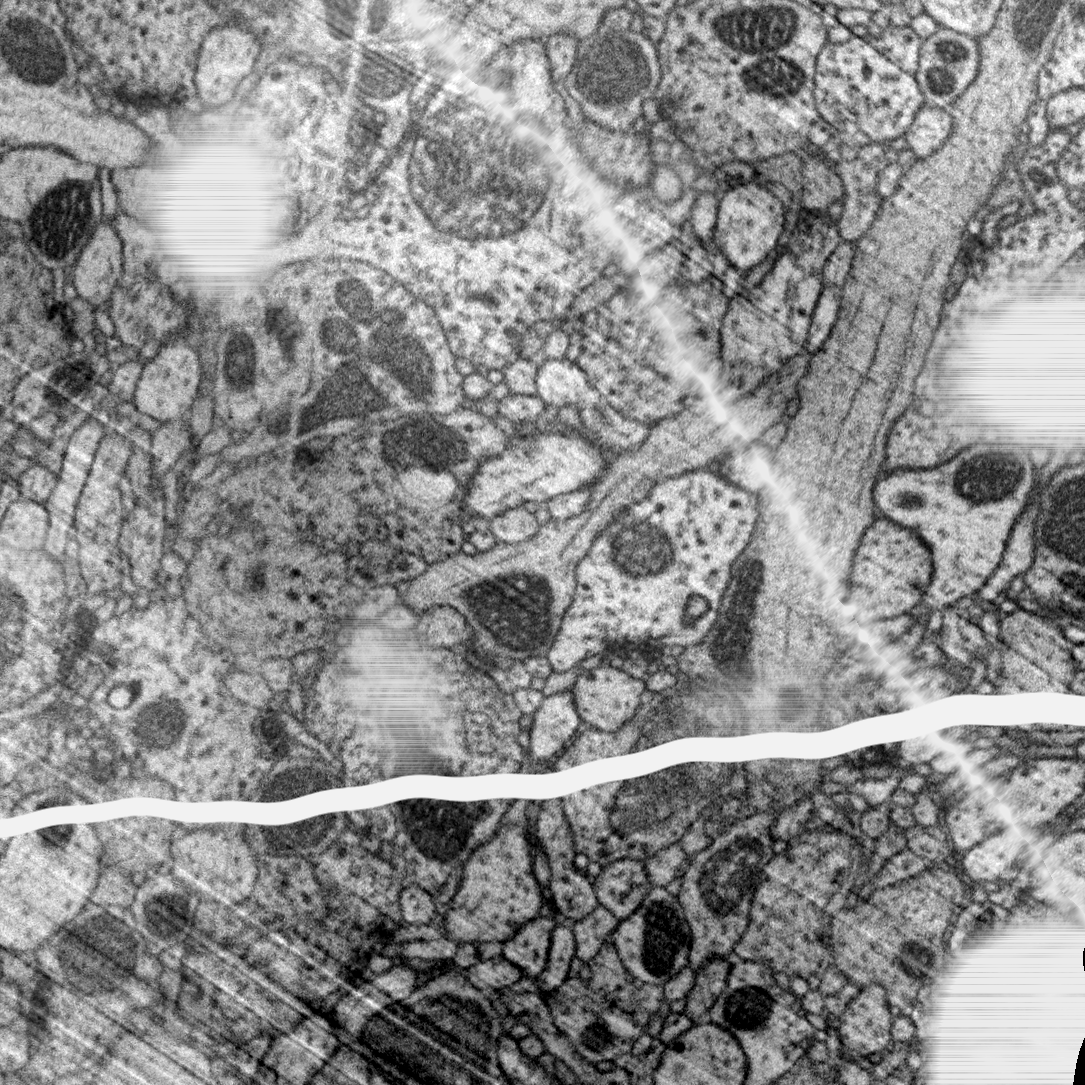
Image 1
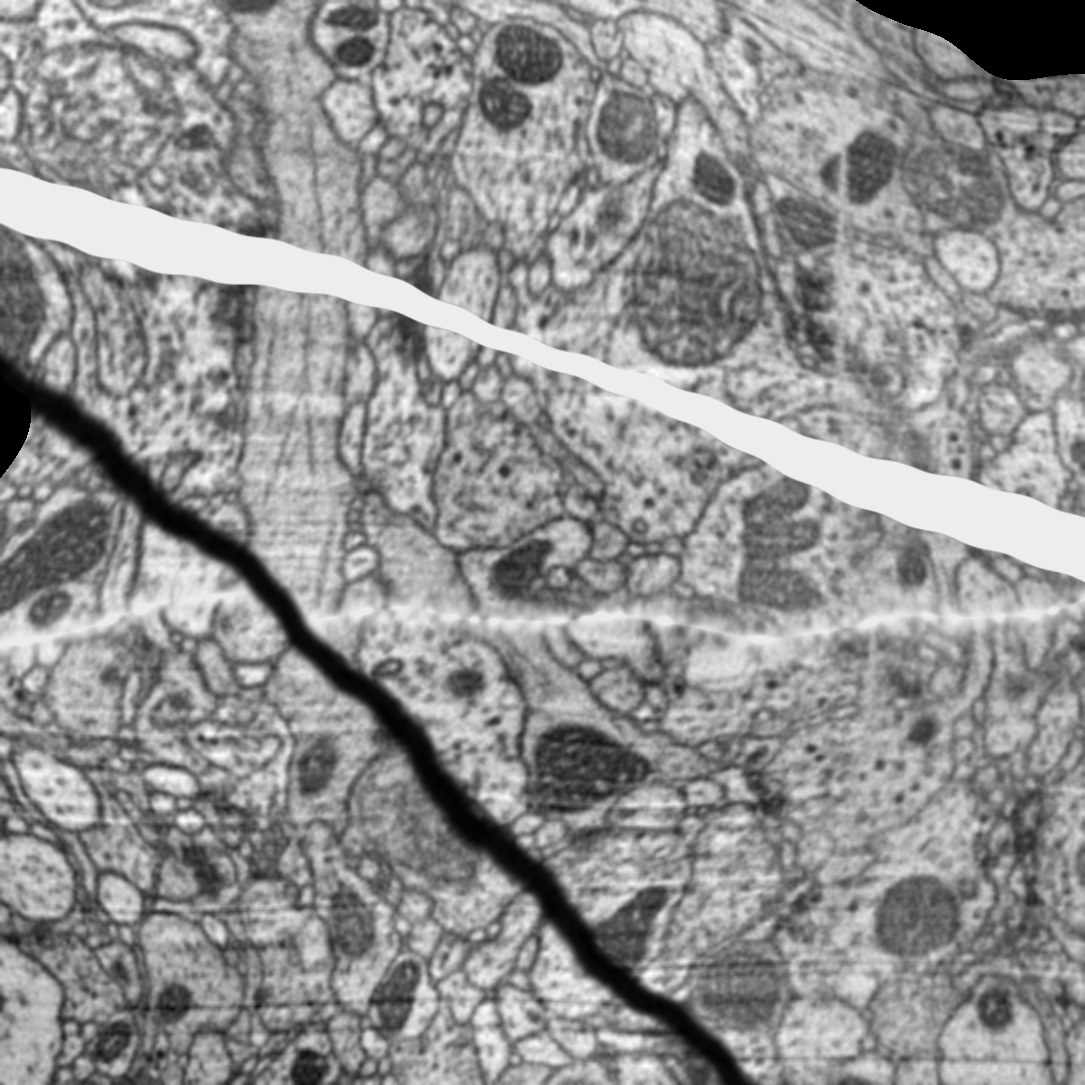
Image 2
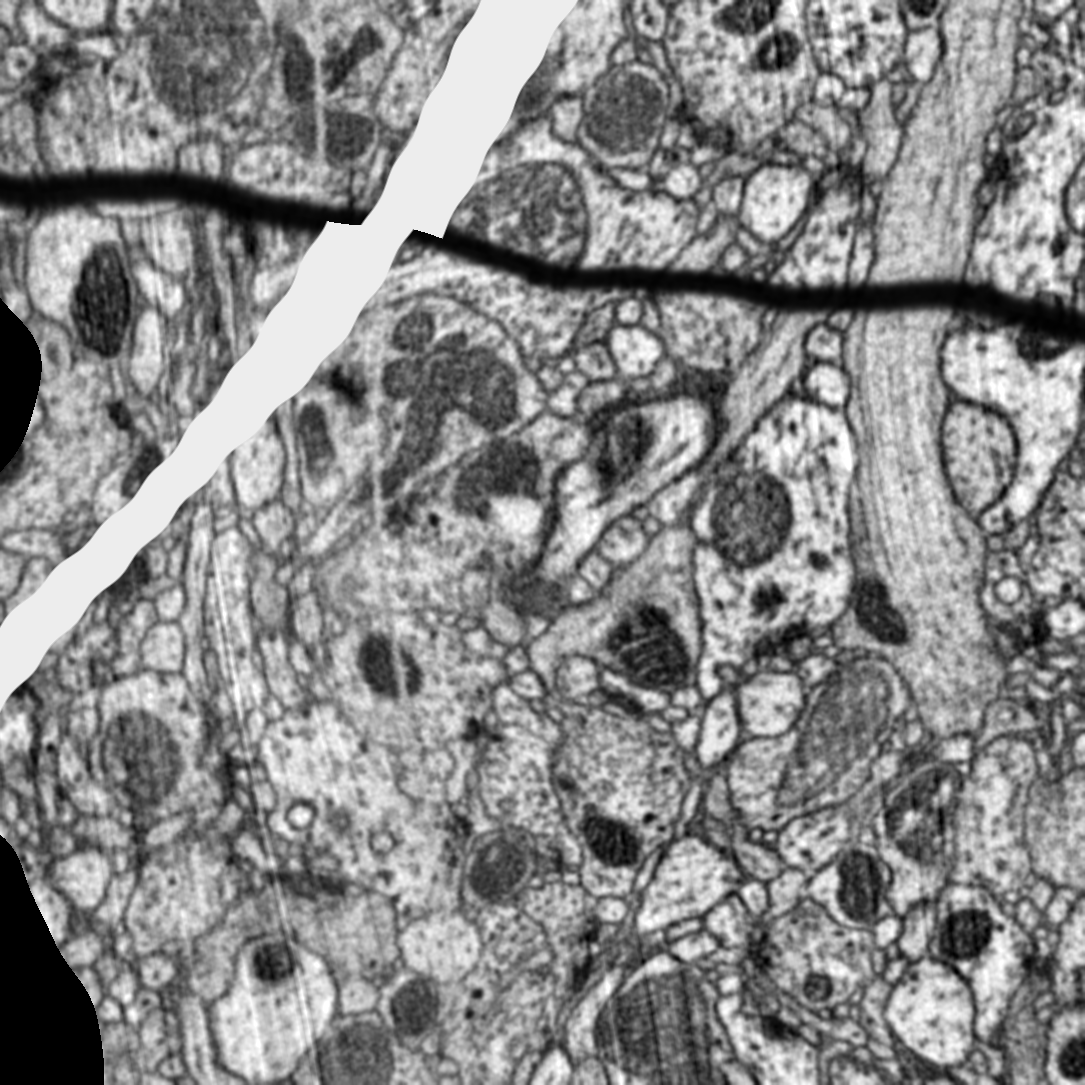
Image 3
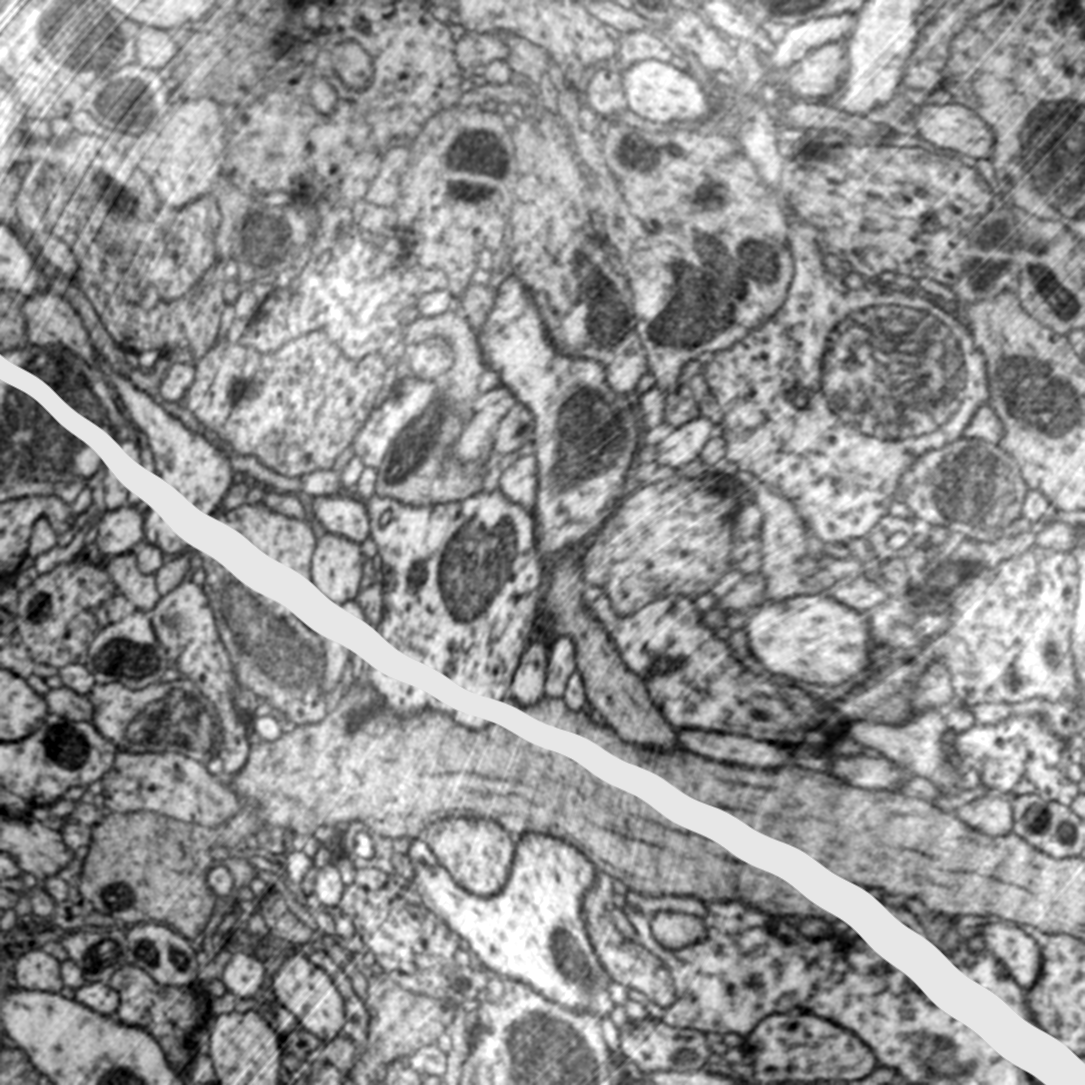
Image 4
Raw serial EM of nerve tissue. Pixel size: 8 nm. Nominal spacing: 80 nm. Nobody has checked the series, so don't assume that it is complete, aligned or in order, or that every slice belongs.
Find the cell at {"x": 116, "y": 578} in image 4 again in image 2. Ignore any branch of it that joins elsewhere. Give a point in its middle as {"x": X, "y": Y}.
{"x": 453, "y": 990}

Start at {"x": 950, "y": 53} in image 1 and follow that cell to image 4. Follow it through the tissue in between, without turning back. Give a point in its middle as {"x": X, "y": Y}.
{"x": 1053, "y": 828}

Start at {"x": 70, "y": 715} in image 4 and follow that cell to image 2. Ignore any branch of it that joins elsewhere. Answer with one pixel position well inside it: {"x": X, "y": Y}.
{"x": 344, "y": 1032}

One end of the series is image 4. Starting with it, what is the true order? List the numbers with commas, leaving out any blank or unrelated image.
4, 3, 1, 2

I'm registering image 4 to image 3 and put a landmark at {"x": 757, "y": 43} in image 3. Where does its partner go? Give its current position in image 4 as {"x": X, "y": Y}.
{"x": 1019, "y": 650}

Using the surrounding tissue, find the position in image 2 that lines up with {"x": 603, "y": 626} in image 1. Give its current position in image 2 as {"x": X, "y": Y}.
{"x": 476, "y": 771}

